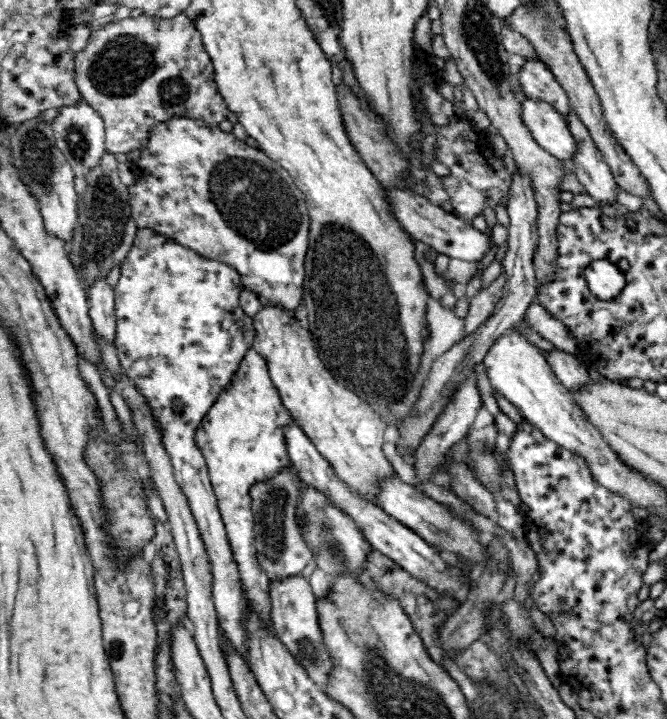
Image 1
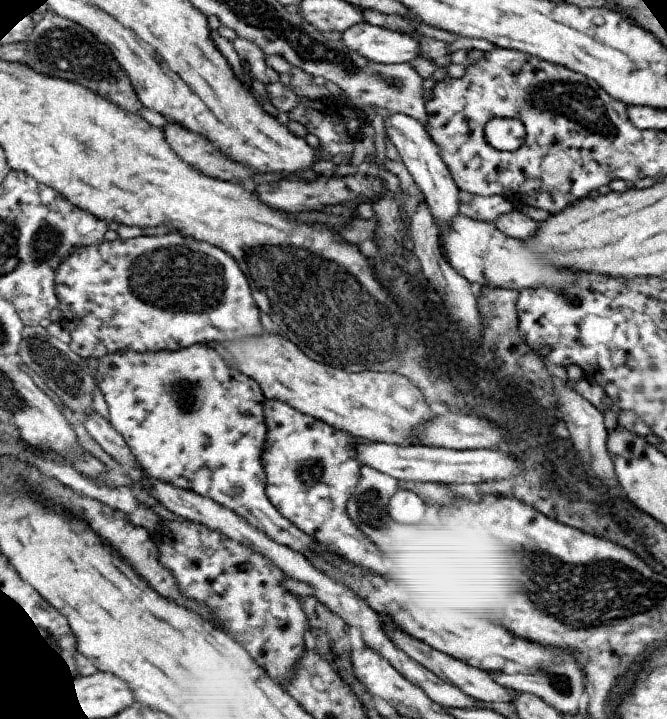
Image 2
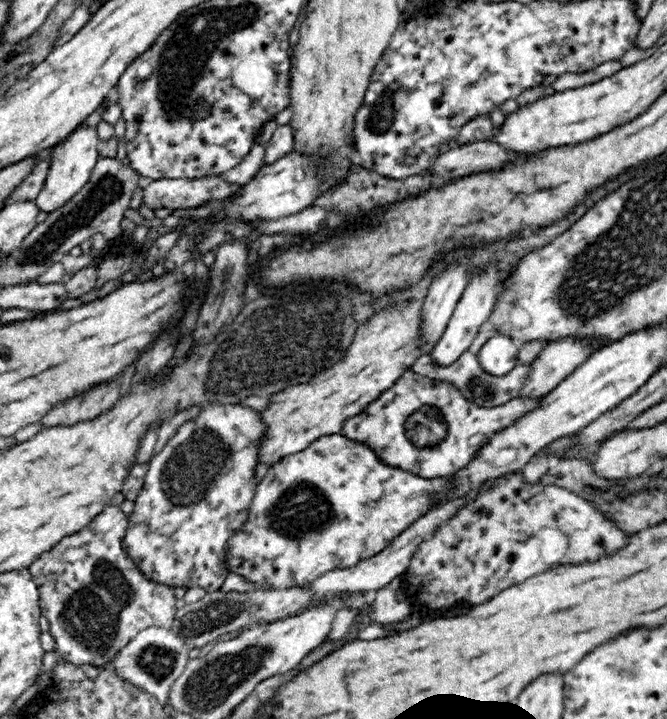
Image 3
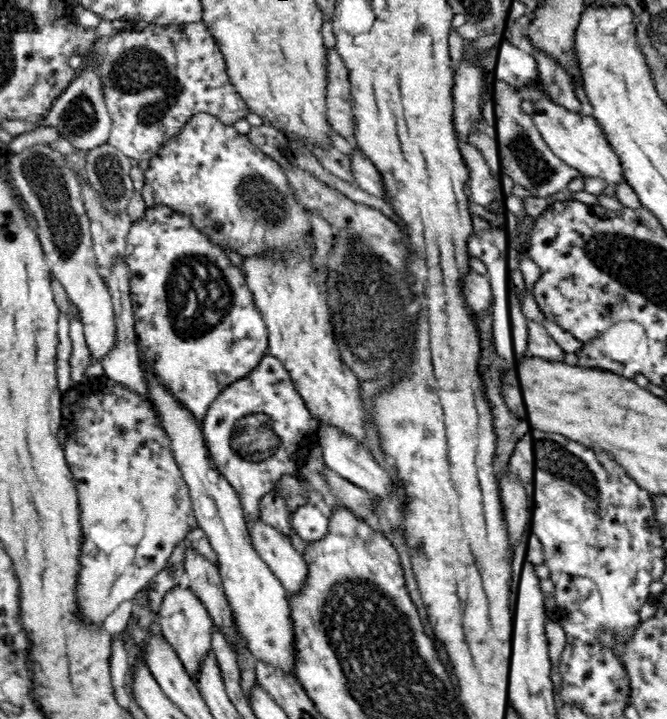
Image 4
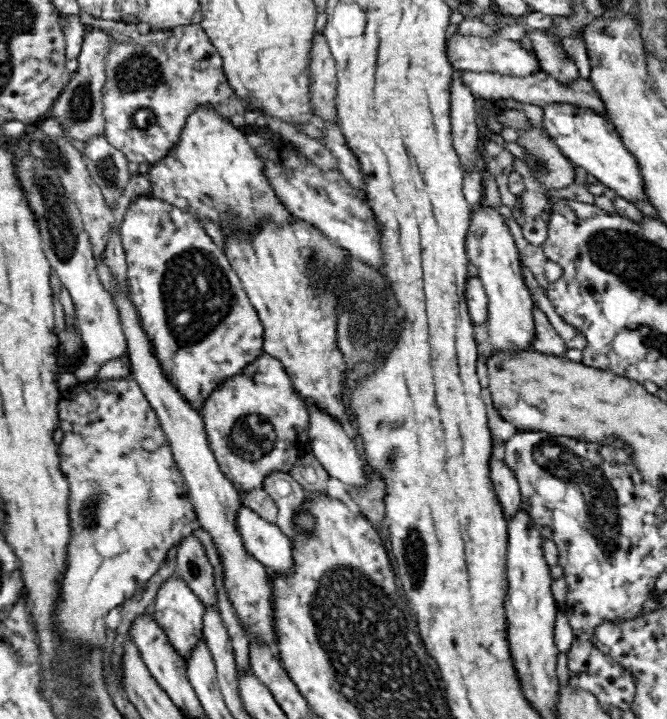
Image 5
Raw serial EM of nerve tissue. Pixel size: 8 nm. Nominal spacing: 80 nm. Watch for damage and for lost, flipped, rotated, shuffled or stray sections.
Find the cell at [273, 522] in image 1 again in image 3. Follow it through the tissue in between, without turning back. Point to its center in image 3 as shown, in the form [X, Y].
[467, 374]

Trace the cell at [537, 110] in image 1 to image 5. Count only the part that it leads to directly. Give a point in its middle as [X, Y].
[586, 139]

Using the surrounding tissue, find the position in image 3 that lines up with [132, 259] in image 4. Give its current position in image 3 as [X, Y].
[277, 580]

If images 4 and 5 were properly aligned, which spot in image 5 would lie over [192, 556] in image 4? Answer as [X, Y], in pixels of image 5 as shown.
[188, 556]

